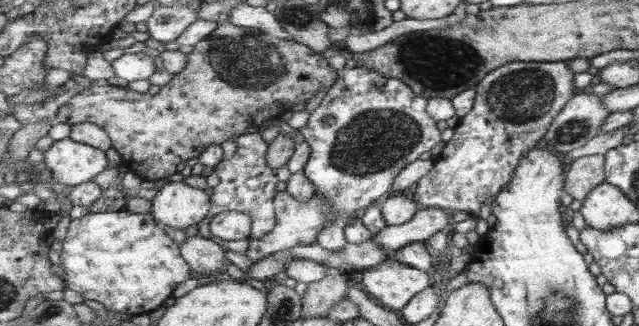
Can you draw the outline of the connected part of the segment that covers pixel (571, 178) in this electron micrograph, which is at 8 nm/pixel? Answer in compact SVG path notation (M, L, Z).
M604 155L584 156L570 164L566 173L565 191L576 201L584 202L598 186L605 184Z

